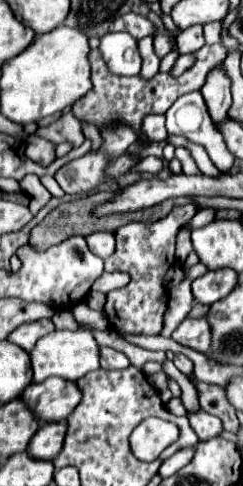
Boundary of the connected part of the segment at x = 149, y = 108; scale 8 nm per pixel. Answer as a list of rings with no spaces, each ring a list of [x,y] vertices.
[[[211,43],[205,47],[197,49],[192,55],[195,56],[195,63],[191,69],[187,69],[183,75],[179,77],[171,77],[171,75],[155,75],[153,79],[145,81],[141,77],[119,77],[107,71],[105,61],[101,59],[101,53],[97,49],[89,51],[89,63],[91,63],[91,83],[93,87],[89,89],[89,93],[85,93],[81,99],[75,101],[73,105],[73,113],[79,121],[91,121],[97,127],[101,127],[103,123],[109,121],[121,121],[127,125],[133,125],[141,137],[141,119],[147,113],[165,113],[177,97],[181,97],[183,93],[201,89],[201,85],[205,83],[205,73],[213,67],[213,63],[223,61],[225,59],[225,47],[219,43]]]

